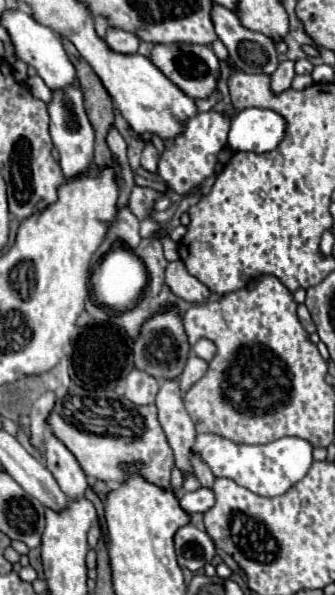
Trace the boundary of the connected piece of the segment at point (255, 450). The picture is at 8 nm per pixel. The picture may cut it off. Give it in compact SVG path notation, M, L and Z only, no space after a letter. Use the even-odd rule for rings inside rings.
M206 433L196 435L192 451L200 455L200 459L210 467L210 471L216 477L228 477L238 485L250 489L252 493L264 497L284 495L308 473L312 465L312 445L308 445L308 441L298 437L282 437L266 445L246 445L246 443L234 443L222 435Z

